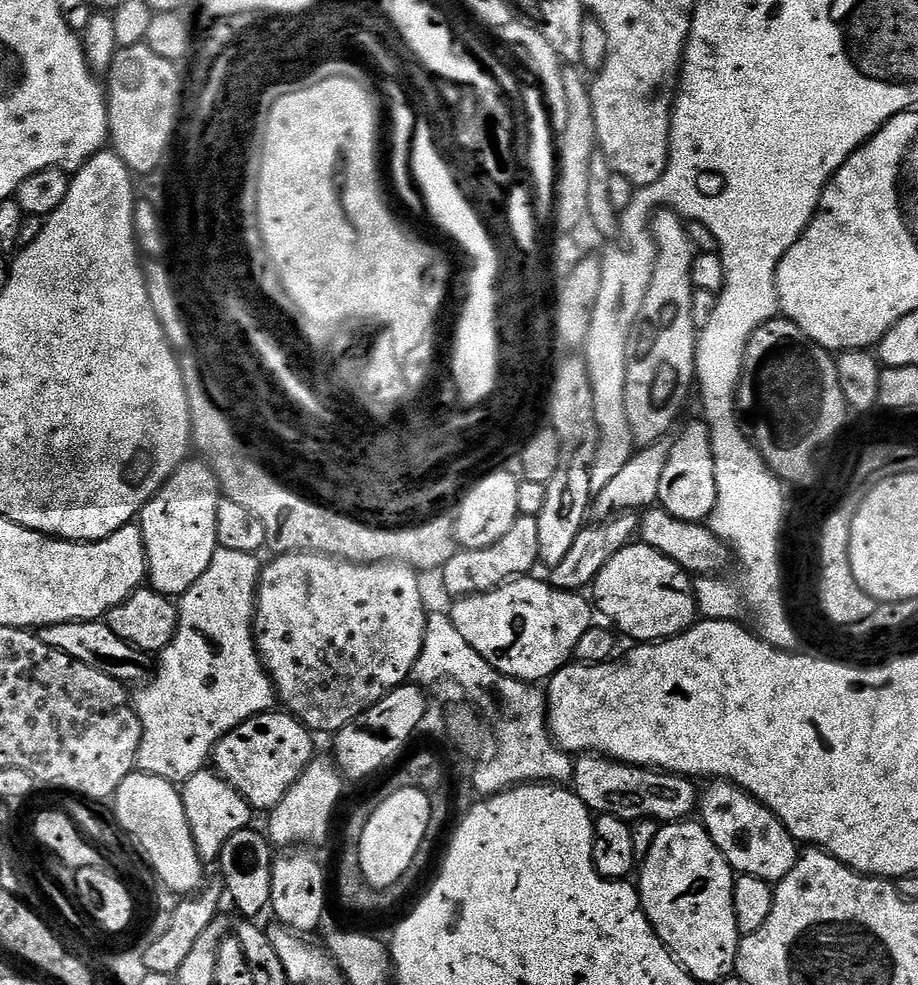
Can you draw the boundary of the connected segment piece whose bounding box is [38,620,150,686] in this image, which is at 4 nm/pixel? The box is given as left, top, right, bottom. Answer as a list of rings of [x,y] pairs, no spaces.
[[[104,620],[46,624],[39,629],[38,635],[42,642],[46,642],[46,646],[54,646],[54,650],[62,650],[62,654],[70,654],[70,658],[78,658],[78,662],[86,662],[86,666],[94,666],[94,670],[102,670],[102,674],[110,674],[110,678],[119,680],[125,686],[135,685],[149,675],[149,653],[141,652],[133,644],[118,638],[118,634],[114,634],[114,630],[110,630],[110,626]]]

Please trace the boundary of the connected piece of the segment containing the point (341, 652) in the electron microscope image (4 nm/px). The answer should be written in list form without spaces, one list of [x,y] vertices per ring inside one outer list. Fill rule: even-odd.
[[[307,550],[285,552],[275,558],[277,560],[272,560],[269,564],[265,563],[260,573],[254,617],[256,649],[260,651],[260,659],[263,660],[268,675],[271,676],[272,683],[276,686],[279,703],[291,715],[295,716],[309,732],[335,734],[348,724],[353,724],[360,715],[366,710],[370,710],[388,692],[393,692],[401,684],[409,683],[414,666],[418,662],[418,654],[422,654],[429,613],[429,609],[424,608],[424,592],[420,589],[421,573],[412,565],[403,562],[357,564],[354,560],[337,560],[335,556],[326,556],[322,552]]]

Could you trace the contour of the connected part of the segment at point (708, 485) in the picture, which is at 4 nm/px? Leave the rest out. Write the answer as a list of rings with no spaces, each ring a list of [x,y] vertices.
[[[699,423],[686,425],[680,437],[671,441],[672,449],[666,462],[666,471],[662,473],[658,504],[676,518],[704,522],[716,505],[718,486],[714,478],[714,450],[710,442],[710,430],[707,423]]]

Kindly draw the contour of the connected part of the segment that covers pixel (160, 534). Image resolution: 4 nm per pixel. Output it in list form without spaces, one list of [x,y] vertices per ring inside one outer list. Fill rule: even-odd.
[[[189,458],[146,501],[138,523],[148,558],[146,580],[155,592],[179,598],[202,578],[202,574],[206,574],[210,558],[214,558],[218,547],[216,523],[221,499],[220,483],[211,464],[200,458]]]

